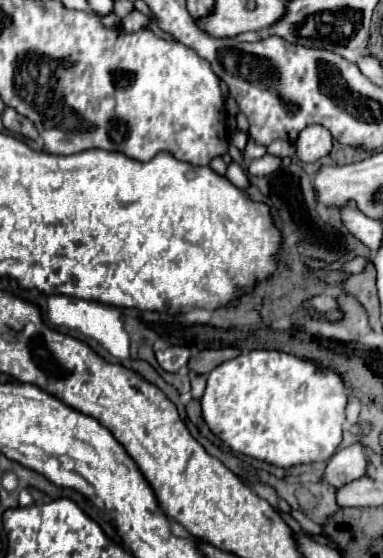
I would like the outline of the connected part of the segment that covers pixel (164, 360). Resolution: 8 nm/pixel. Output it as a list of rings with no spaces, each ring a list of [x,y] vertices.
[[[171,346],[163,352],[157,352],[155,358],[165,372],[179,372],[189,360],[189,350],[185,346]]]

